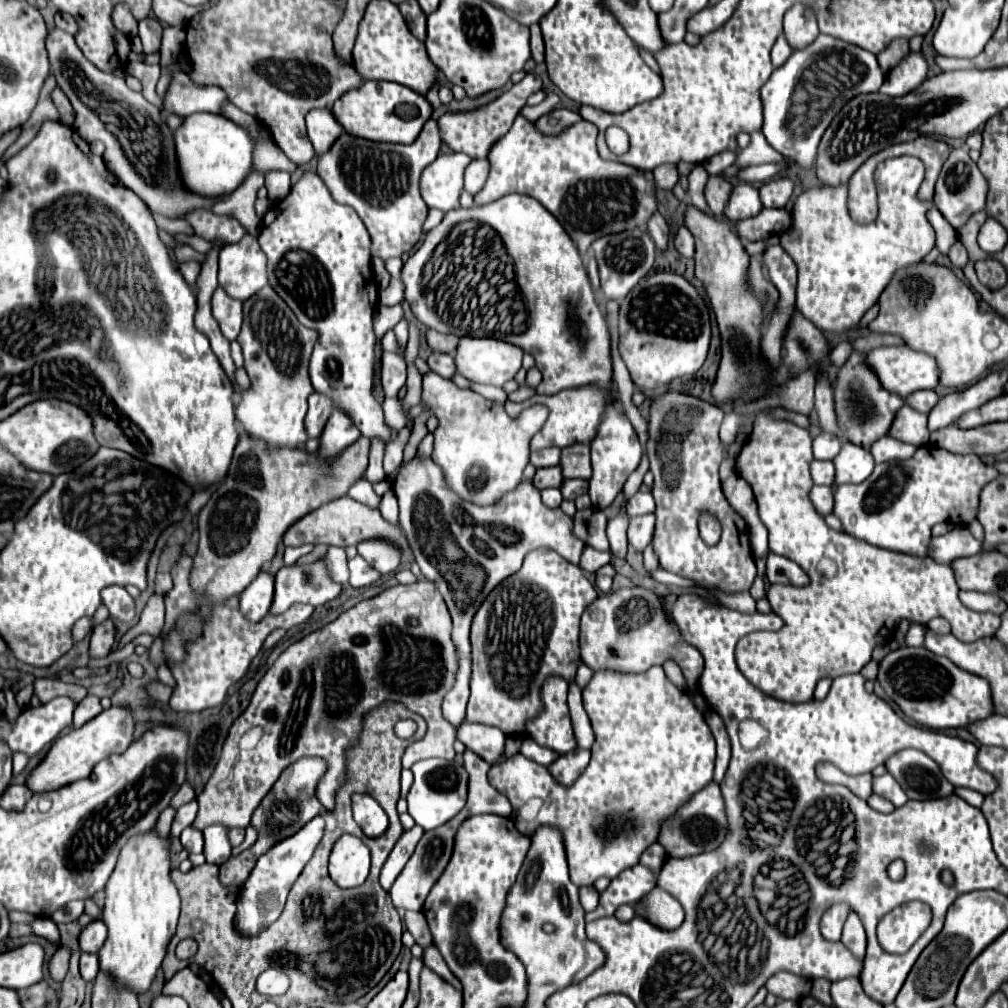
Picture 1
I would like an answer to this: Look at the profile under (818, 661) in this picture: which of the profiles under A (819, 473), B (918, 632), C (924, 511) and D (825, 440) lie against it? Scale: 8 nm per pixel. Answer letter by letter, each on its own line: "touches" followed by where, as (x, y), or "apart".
A: touches (810, 473)
B: touches (918, 623)
C: touches (882, 547)
D: touches (812, 447)

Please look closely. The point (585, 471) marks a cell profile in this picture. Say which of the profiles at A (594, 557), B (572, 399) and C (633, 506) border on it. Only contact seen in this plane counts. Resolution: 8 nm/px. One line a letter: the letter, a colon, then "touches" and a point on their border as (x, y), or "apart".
A: apart
B: touches (576, 443)
C: apart

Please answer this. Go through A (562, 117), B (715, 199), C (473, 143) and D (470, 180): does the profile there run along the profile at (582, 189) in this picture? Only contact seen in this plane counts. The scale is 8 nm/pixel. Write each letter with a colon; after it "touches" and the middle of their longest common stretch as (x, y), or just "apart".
A: touches (554, 135)
B: apart
C: touches (502, 135)
D: touches (487, 176)

